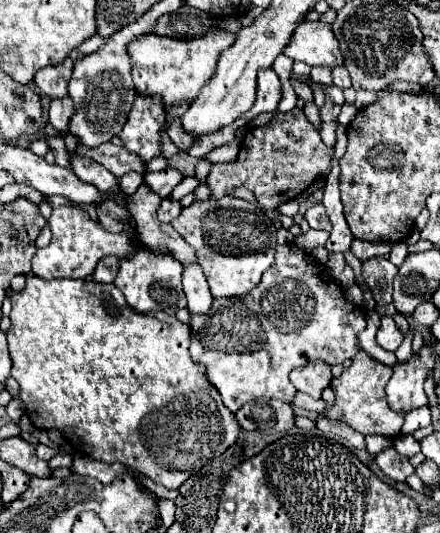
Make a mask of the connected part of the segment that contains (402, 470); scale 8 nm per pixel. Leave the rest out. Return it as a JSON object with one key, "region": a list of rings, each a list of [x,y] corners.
{"region":[[[393,447],[381,451],[381,453],[375,457],[375,463],[379,465],[379,469],[381,469],[389,479],[401,481],[401,483],[405,483],[405,479],[407,479],[409,475],[413,475],[413,471],[415,471],[413,465],[409,463],[409,459],[403,457],[403,455],[399,455]]]}

